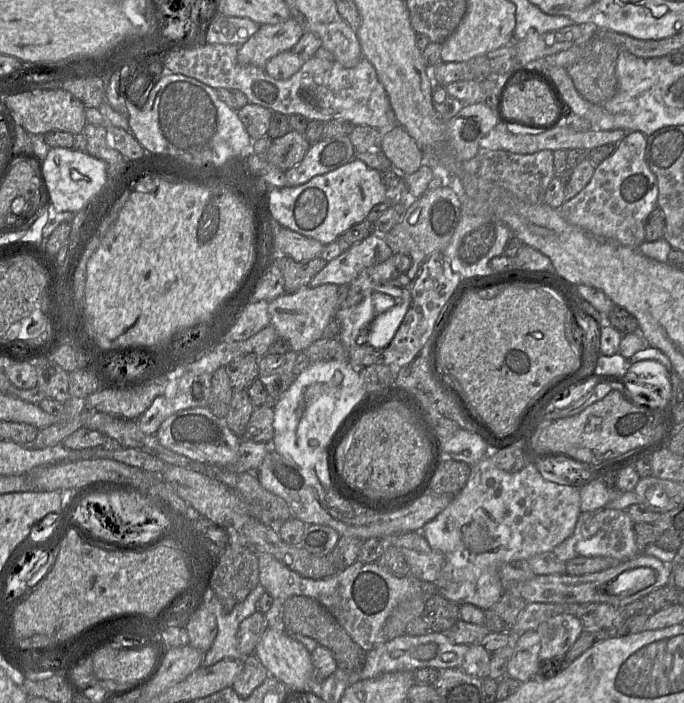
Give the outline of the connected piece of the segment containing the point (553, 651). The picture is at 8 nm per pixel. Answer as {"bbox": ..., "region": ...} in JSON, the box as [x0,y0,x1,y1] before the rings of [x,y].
{"bbox":[536,614,583,665],"region":[[[559,614],[541,623],[536,629],[536,632],[540,637],[540,665],[550,662],[559,662],[552,660],[563,659],[564,655],[572,647],[582,631],[583,629],[580,620],[571,614]]]}

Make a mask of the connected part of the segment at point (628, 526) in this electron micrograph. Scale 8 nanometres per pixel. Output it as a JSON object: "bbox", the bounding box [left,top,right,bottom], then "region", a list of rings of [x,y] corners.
{"bbox":[572,507,638,560],"region":[[[604,507],[596,511],[581,512],[572,535],[575,536],[575,551],[579,556],[607,556],[628,560],[638,555],[634,534],[634,522],[626,510]]]}

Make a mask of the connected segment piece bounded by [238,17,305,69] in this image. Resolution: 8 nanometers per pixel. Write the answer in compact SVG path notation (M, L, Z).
M292 17L277 24L260 25L257 32L239 46L238 62L264 69L271 58L292 50L304 32Z

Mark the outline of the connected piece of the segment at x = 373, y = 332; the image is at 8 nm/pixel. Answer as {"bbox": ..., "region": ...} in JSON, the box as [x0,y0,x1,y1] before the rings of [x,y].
{"bbox":[367,301,407,349],"region":[[[395,301],[388,310],[376,315],[369,326],[367,343],[374,349],[387,347],[394,338],[407,307],[407,303]]]}

